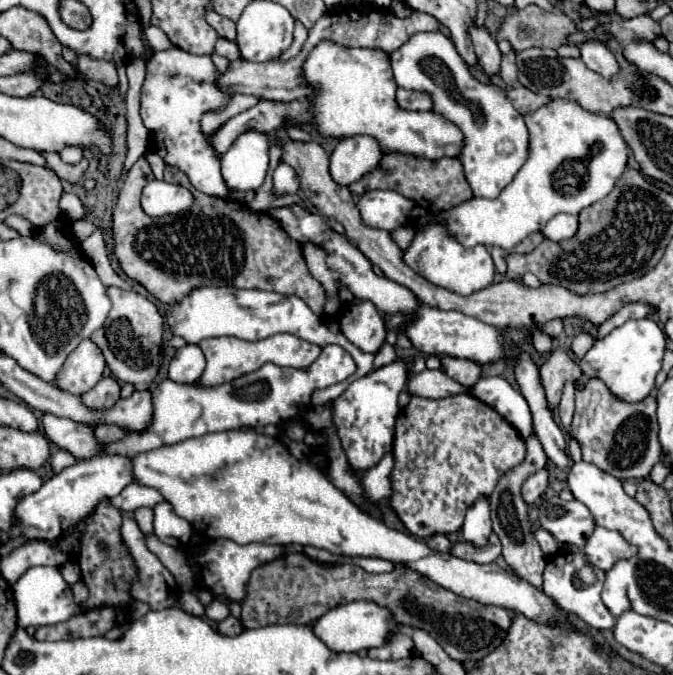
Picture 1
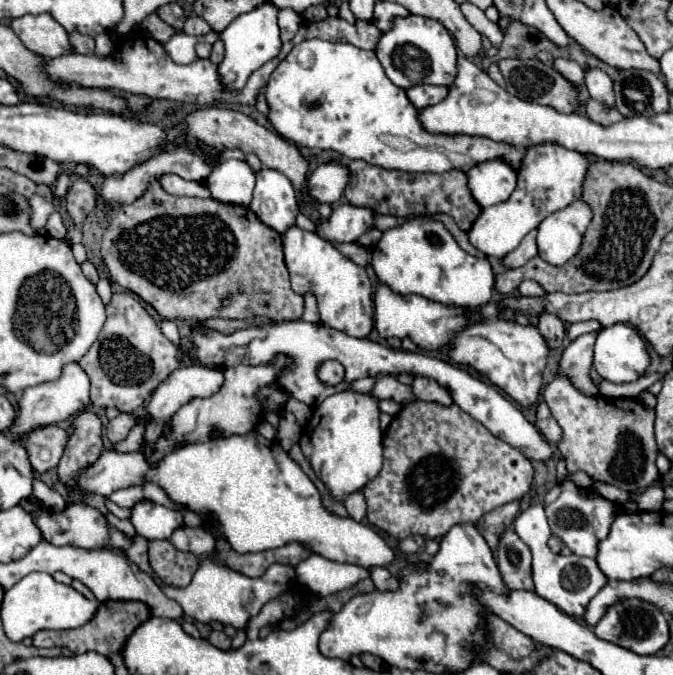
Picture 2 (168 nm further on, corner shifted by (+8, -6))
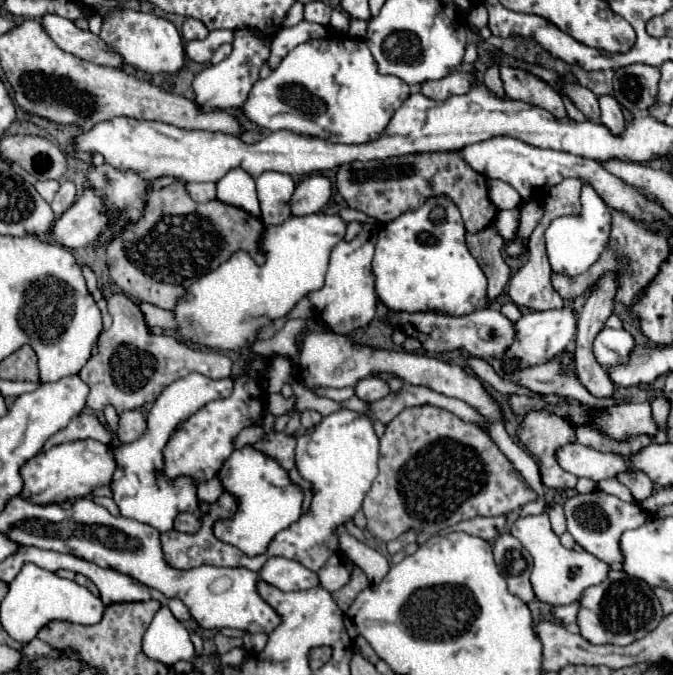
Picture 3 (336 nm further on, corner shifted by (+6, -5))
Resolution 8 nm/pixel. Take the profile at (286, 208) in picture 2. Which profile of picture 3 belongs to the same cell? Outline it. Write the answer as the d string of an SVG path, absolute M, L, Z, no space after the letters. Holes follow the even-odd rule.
M264 172L256 178L256 190L260 200L260 212L264 224L280 226L292 218L290 200L294 194L294 180L290 174L282 172Z

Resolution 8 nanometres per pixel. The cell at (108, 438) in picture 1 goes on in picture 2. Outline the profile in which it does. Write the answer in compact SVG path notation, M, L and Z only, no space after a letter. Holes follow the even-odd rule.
M118 413L106 427L106 437L112 443L120 443L128 437L130 429L136 425L136 417L132 413Z

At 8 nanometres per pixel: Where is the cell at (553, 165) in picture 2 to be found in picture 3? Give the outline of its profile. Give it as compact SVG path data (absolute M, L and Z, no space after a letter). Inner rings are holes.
M512 208L512 210L498 210L492 228L502 236L504 244L510 244L520 228L520 208Z

